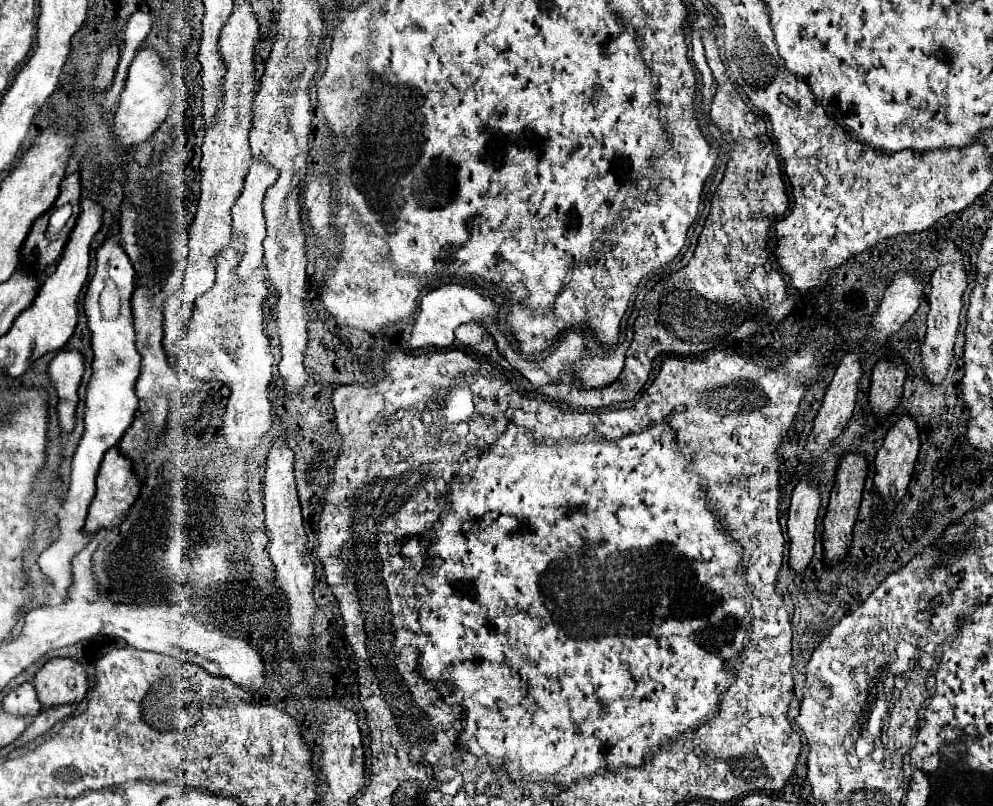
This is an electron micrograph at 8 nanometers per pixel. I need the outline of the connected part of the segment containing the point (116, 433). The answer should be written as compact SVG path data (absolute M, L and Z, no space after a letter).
M112 226L112 230L106 234L106 240L96 250L96 274L90 280L86 298L84 298L88 328L92 332L92 352L94 352L92 378L86 386L84 434L72 458L72 482L68 488L68 496L58 514L60 538L38 556L38 566L42 574L52 580L54 588L62 594L64 600L66 600L66 590L72 582L70 560L90 540L90 534L84 534L80 530L86 518L88 504L94 498L94 490L96 490L94 480L98 474L98 466L102 462L104 452L114 448L120 442L122 434L130 428L134 414L138 410L138 396L134 392L134 384L140 374L142 356L136 348L134 318L130 310L132 292L134 292L134 268L118 242L118 228Z

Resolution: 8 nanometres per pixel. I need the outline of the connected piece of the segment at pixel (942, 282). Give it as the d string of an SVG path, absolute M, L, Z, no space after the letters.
M944 264L932 274L932 290L930 290L930 312L928 312L928 330L926 330L926 340L922 346L922 362L926 366L926 374L934 384L940 384L948 372L950 360L952 360L952 348L958 332L958 318L962 310L962 294L968 284L968 276L962 264Z

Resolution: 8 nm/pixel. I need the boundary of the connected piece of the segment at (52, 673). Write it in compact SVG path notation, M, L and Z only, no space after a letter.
M52 658L36 672L34 686L44 706L80 702L88 692L88 674L76 658Z

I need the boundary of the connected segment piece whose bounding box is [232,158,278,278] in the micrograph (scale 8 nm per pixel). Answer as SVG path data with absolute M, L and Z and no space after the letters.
M252 158L250 166L248 166L248 174L244 178L244 190L242 190L240 198L236 200L236 204L232 206L232 234L244 238L244 254L242 254L242 258L236 266L236 274L240 278L250 278L262 266L264 252L258 252L258 250L262 250L262 240L266 236L266 222L264 222L262 202L264 202L266 190L276 182L276 178L278 178L278 170L274 166L270 166L264 160Z

